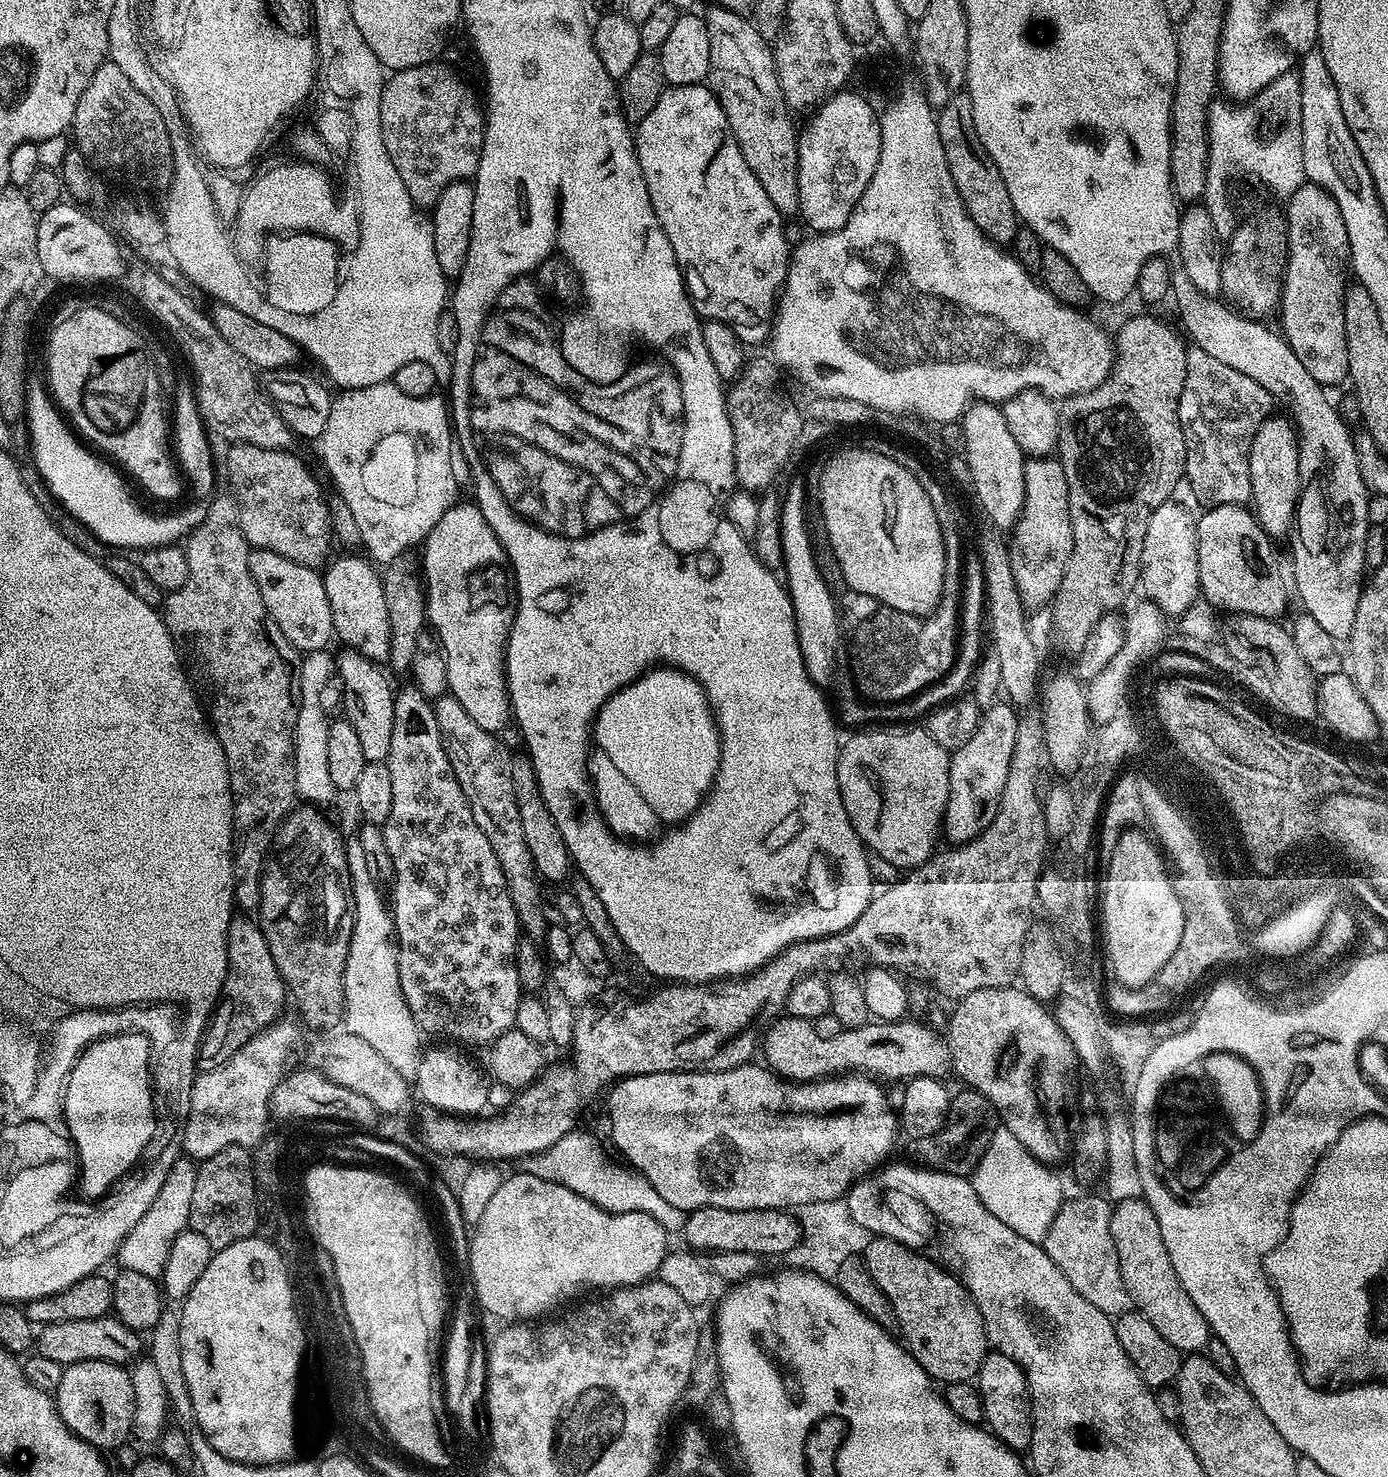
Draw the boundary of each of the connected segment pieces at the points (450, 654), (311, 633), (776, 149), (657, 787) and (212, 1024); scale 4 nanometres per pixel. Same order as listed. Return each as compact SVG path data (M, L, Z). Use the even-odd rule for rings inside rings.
M426 592L426 620L436 627L444 647L448 692L462 702L462 710L482 730L493 734L503 733L503 728L510 724L504 653L513 615L510 592Z
M252 548L249 551L248 569L278 630L282 630L282 634L297 650L307 654L329 647L328 643L334 640L332 615L330 602L326 598L326 584L317 569L290 562L290 558L282 558L282 554L274 554L274 550L265 548Z
M719 4L704 14L710 45L710 66L708 67L707 85L712 89L716 100L723 108L730 124L731 132L742 150L742 156L754 176L761 182L762 188L770 197L770 202L784 219L797 217L800 210L797 178L799 176L799 141L797 129L792 128L788 115L790 110L784 100L781 84L776 72L775 53L767 39L761 36L749 17L741 13L726 10Z
M673 666L653 667L651 670L637 676L636 679L631 680L624 688L619 688L617 692L612 693L594 717L594 744L597 749L604 751L607 757L614 762L614 765L618 766L619 772L623 773L637 787L638 793L642 794L646 802L650 804L650 808L654 810L658 820L665 825L668 823L668 826L679 825L696 813L697 808L704 803L710 789L713 787L717 772L720 769L721 736L712 705L708 702L708 695L693 676Z
M244 914L233 915L228 931L228 973L224 990L200 1039L199 1071L209 1072L222 1066L254 1034L281 1019L284 996L286 1000L284 979L278 974L278 966L274 966L274 958L270 958L270 946L259 923Z

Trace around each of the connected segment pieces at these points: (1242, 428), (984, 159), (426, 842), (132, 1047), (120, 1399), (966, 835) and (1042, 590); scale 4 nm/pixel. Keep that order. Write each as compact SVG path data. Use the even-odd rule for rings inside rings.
M1198 347L1189 351L1186 382L1180 395L1180 422L1186 442L1184 476L1204 506L1249 503L1248 451L1254 434L1273 415L1272 407L1271 394L1254 378L1238 374L1238 370L1210 358Z
M967 91L957 92L939 109L936 125L938 138L942 138L950 178L954 178L954 186L970 218L978 226L978 230L982 230L990 239L1001 246L1008 246L1016 236L1018 217L1010 202L1010 194L1006 191L1006 182L1002 182L998 166L994 166L990 154L986 154L978 138L978 130L974 130L974 106Z
M407 686L395 693L394 702L394 735L390 738L390 754L387 758L394 803L390 809L390 818L382 825L386 838L386 850L390 850L392 878L390 889L390 911L392 926L398 941L398 982L402 986L402 994L406 998L406 1006L410 1006L410 1014L419 1026L421 1033L432 1036L445 1036L453 1045L469 1044L472 1048L487 1049L495 1044L500 1036L516 1027L518 1002L522 995L518 970L516 969L516 942L521 939L520 921L516 919L514 902L508 893L506 878L502 874L502 866L498 866L498 858L494 850L490 850L490 842L486 842L486 834L474 822L474 814L470 810L470 802L466 802L466 794L462 794L462 786L458 778L454 778L454 770L450 766L450 758L444 749L444 739L438 730L438 718L433 701L423 696L414 686Z
M142 1032L102 1036L84 1049L68 1075L68 1084L64 1087L64 1121L68 1137L76 1149L78 1188L80 1184L81 1194L89 1196L92 1202L107 1196L137 1167L136 1159L143 1154L144 1147L156 1132L156 1108L152 1105L153 1079L148 1069L151 1054L152 1045Z
M87 1360L69 1364L54 1393L56 1412L75 1436L101 1450L116 1450L132 1436L134 1386L127 1367L110 1362Z
M1008 702L993 704L981 715L980 725L970 734L970 742L951 753L948 761L950 790L942 825L949 845L968 844L994 822L994 814L998 814L1000 799L1006 790L1006 774L1010 774L1016 735L1022 727L1022 720L1016 715L1017 709Z
M1032 458L1025 463L1023 510L1011 532L1012 542L1007 551L1020 596L1025 605L1047 605L1060 589L1072 550L1069 486L1059 459Z

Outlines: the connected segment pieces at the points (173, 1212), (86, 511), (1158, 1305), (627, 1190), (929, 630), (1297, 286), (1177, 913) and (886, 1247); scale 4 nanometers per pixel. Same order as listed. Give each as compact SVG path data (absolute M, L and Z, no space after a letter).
M184 1154L176 1159L168 1172L164 1173L162 1190L158 1190L158 1198L150 1202L150 1210L142 1214L138 1226L134 1226L134 1230L130 1230L130 1234L126 1234L126 1238L120 1244L118 1261L120 1260L121 1269L138 1270L138 1274L146 1274L153 1278L159 1277L164 1271L166 1254L170 1254L170 1242L174 1242L174 1238L178 1238L178 1234L188 1228L196 1170L190 1158Z
M36 383L32 386L31 397L26 401L27 420L28 432L32 435L32 456L36 459L36 468L41 478L64 503L63 511L80 521L87 531L105 545L113 544L116 550L143 550L156 548L160 544L176 544L183 541L192 529L205 523L205 505L200 502L192 502L189 508L173 516L151 516L143 512L136 505L131 490L124 485L125 477L107 459L101 458L91 447L81 443L61 409L50 398L44 397Z
M1141 1197L1116 1202L1110 1218L1110 1234L1114 1238L1114 1250L1118 1250L1122 1282L1126 1282L1135 1311L1152 1322L1179 1353L1203 1353L1210 1341L1208 1320L1194 1306L1194 1298L1186 1294L1178 1274L1174 1274L1174 1262L1170 1262L1166 1242L1162 1242L1162 1229L1158 1227L1158 1218L1154 1218L1154 1210Z
M567 1132L547 1152L539 1153L539 1160L540 1168L535 1169L538 1178L553 1180L556 1184L566 1186L574 1190L574 1194L594 1202L608 1212L645 1212L658 1221L669 1234L679 1233L684 1227L686 1213L681 1208L670 1206L670 1202L666 1202L666 1198L662 1198L658 1190L654 1190L654 1186L650 1186L650 1182L643 1176L631 1171L628 1173L622 1168L613 1169L608 1165L603 1152L586 1132Z
M944 580L944 595L941 596L940 602L937 605L935 612L927 618L923 616L915 616L914 614L906 614L899 612L893 608L886 608L883 606L877 607L876 612L872 617L865 619L864 631L860 632L860 638L853 640L850 643L850 650L852 650L852 658L850 656L850 671L852 681L855 684L857 691L864 698L872 702L903 702L909 698L916 696L917 693L924 691L928 685L943 679L945 675L951 670L952 664L956 661L957 647L958 647L958 605L961 603L962 588L956 585L956 580Z
M1308 183L1301 187L1293 197L1286 200L1286 234L1289 239L1294 240L1294 248L1300 252L1296 258L1292 257L1287 261L1284 278L1288 282L1288 300L1280 300L1279 304L1288 304L1288 316L1278 316L1279 327L1282 328L1288 324L1288 333L1283 335L1287 340L1290 350L1294 350L1294 354L1298 354L1298 362L1302 362L1302 366L1306 366L1310 378L1314 378L1320 384L1331 386L1331 384L1345 383L1348 380L1348 351L1346 350L1346 330L1344 329L1344 291L1346 289L1346 279L1344 280L1344 268L1346 272L1346 265L1349 263L1350 257L1348 255L1348 235L1346 234L1346 226L1342 214L1338 210L1338 202L1330 195L1325 188L1319 188L1317 184Z
M1132 826L1121 832L1111 858L1106 861L1108 877L1104 880L1104 901L1101 904L1099 901L1098 904L1099 911L1100 908L1104 911L1104 948L1112 963L1111 975L1131 988L1144 986L1156 979L1181 941L1184 920L1183 902L1176 892L1169 865L1157 841L1147 831L1142 831L1144 830Z
M872 1236L863 1250L862 1259L866 1270L870 1270L870 1278L878 1282L878 1290L882 1290L882 1294L890 1298L890 1306L896 1315L898 1332L901 1332L899 1335L909 1354L928 1371L933 1381L941 1385L957 1384L963 1380L971 1381L979 1373L982 1362L988 1356L990 1345L982 1314L974 1298L965 1290L964 1283L937 1261L931 1260L929 1256L915 1252L913 1248L907 1248L902 1242L885 1236Z

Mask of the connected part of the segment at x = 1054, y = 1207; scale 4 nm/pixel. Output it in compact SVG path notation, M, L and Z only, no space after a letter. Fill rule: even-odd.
M1000 1126L970 1179L978 1198L982 1198L986 1210L990 1210L994 1218L1006 1222L1006 1226L1020 1232L1022 1238L1040 1244L1066 1196L1060 1189L1059 1178L1048 1168L1051 1167L1045 1161L1039 1160L1022 1142L1018 1142L1018 1138L1014 1138L1011 1130Z

